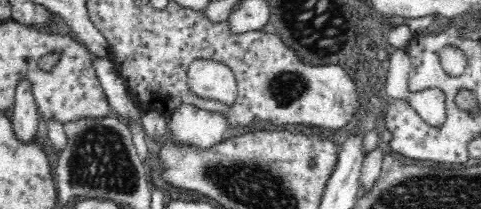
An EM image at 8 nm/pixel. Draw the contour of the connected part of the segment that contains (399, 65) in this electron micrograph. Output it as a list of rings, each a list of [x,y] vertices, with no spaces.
[[[406,48],[397,49],[390,56],[390,68],[385,76],[386,93],[397,100],[409,102],[414,92],[408,87],[411,72],[411,56]]]

